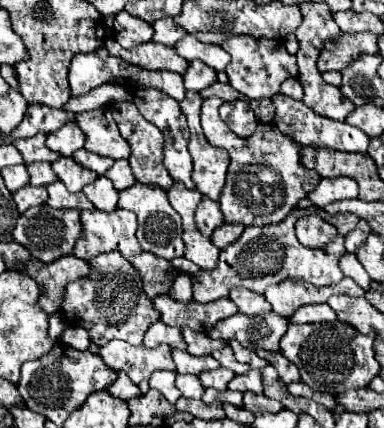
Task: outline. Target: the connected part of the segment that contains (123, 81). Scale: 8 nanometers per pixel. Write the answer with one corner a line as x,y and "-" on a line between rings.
100,47
96,49
96,53
80,53
72,59
72,65
70,65
70,97
82,97
86,93
90,93
92,89
104,85
104,83
118,83
122,87
128,87
132,89
134,87
154,87
166,95
170,95
172,99
176,101
182,101
184,95
186,95
186,89
184,89
184,83
182,83
182,75
180,73
160,73
160,71
146,71
142,67
136,67
120,57
112,57
106,47

